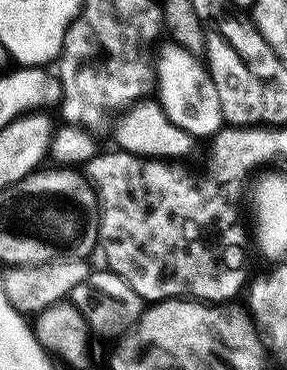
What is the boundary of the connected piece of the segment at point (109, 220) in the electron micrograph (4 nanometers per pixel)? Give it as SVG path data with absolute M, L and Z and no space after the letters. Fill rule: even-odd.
M114 150L98 154L90 158L88 164L84 165L83 172L95 193L95 215L97 217L97 242L99 252L105 255L104 267L110 272L119 274L135 294L139 294L142 300L146 302L156 302L158 300L180 300L188 298L190 300L204 300L207 304L224 305L226 302L233 302L237 295L246 291L250 283L249 276L249 248L251 244L250 233L241 236L242 230L246 225L242 223L241 212L224 196L221 192L216 192L213 188L200 188L197 184L192 184L187 177L176 172L176 167L162 160L142 159L140 156L133 156L129 152Z

